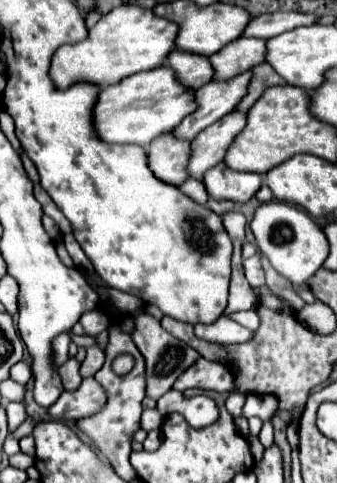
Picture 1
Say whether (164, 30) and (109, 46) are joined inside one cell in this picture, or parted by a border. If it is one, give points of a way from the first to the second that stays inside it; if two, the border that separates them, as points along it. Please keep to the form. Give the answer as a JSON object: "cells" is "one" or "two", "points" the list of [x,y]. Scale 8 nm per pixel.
{"cells":"one","points":[[138,45]]}

